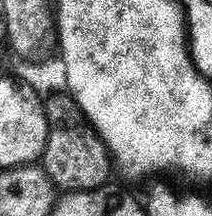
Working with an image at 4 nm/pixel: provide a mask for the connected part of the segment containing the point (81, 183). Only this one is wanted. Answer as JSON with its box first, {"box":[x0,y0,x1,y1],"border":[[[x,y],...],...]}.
{"box":[41,91,113,193],"border":[[[66,91],[50,94],[43,101],[43,110],[47,120],[47,138],[41,164],[51,181],[60,190],[72,193],[100,189],[108,184],[112,180],[113,158],[81,107],[71,98],[71,94]]]}

